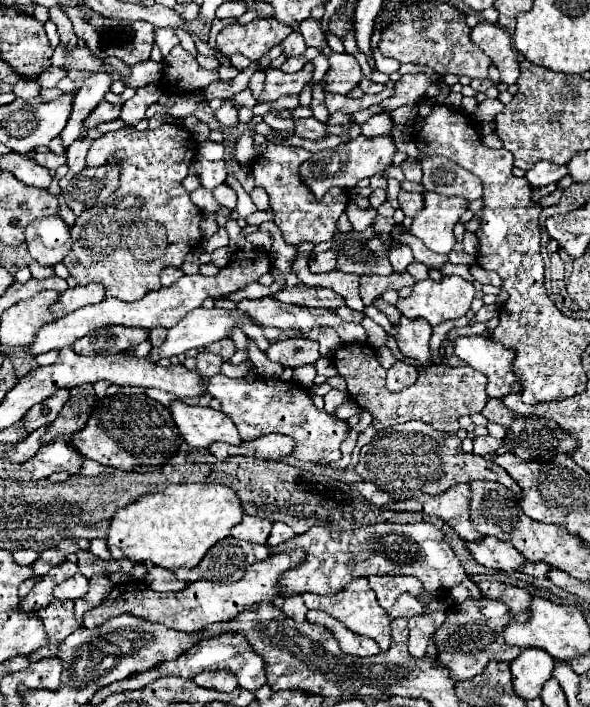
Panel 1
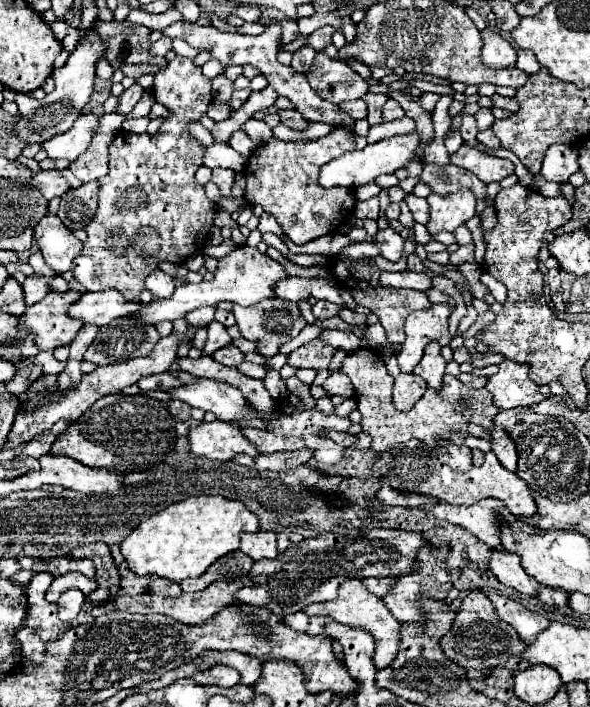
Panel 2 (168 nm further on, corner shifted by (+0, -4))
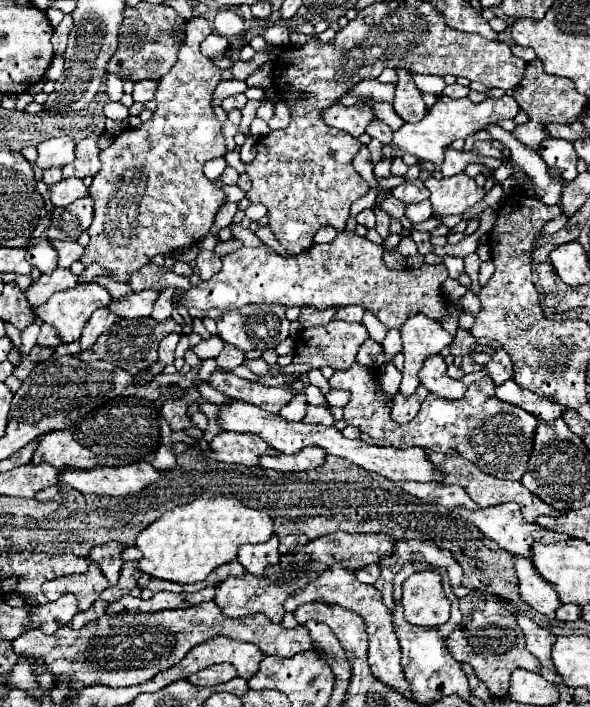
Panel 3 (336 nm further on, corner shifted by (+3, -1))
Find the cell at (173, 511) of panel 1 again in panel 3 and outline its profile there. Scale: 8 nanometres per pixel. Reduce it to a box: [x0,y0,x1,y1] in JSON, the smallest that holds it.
[137,497,273,583]

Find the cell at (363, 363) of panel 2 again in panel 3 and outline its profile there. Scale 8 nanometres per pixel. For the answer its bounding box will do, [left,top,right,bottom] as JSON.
[329,361,537,481]

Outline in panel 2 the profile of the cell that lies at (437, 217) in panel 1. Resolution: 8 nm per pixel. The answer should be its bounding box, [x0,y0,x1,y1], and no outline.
[428,190,476,234]

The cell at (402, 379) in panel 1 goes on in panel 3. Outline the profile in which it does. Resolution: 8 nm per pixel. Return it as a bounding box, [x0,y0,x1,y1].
[391,385,429,423]

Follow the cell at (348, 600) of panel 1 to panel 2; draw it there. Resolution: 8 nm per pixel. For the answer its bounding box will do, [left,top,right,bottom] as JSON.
[302,578,400,670]

